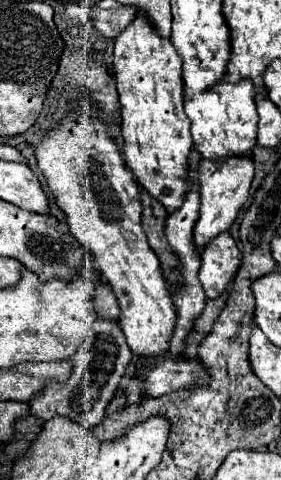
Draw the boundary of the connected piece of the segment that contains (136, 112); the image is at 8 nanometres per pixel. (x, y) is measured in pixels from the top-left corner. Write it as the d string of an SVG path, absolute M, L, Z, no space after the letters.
M135 18L121 36L115 38L113 68L121 98L121 134L125 140L125 162L137 182L157 198L167 212L181 206L187 192L187 160L193 148L189 118L183 112L181 58L169 40L157 38L153 26Z

